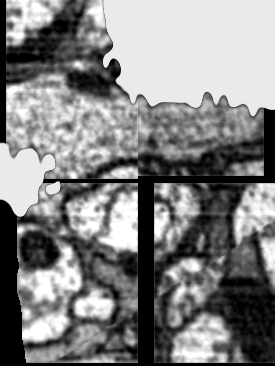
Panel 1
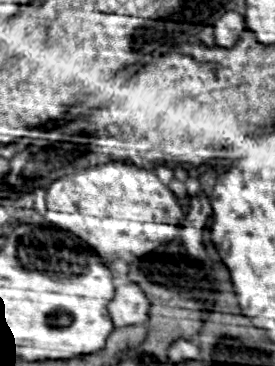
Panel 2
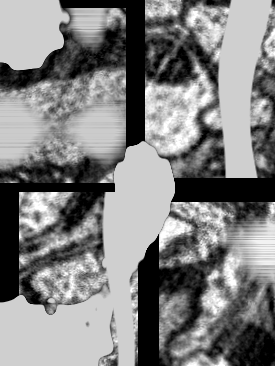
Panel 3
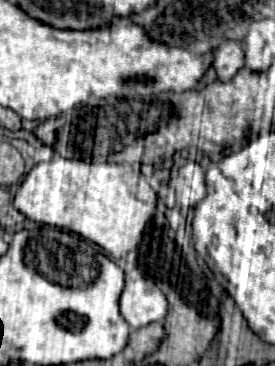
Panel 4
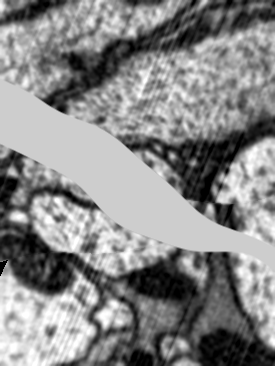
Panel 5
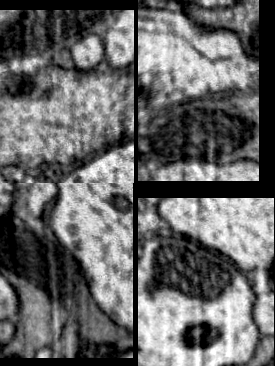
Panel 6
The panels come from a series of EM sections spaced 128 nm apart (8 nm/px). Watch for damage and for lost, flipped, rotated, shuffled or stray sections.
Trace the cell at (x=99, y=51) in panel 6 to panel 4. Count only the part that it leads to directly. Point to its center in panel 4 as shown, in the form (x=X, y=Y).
(x=229, y=57)

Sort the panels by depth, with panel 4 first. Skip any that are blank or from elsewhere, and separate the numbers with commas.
4, 6, 2, 5, 3, 1

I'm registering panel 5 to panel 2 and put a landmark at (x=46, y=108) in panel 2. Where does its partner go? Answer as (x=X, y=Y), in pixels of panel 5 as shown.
(x=41, y=83)

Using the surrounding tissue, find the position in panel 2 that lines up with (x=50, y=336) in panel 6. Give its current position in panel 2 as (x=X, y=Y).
(x=194, y=344)

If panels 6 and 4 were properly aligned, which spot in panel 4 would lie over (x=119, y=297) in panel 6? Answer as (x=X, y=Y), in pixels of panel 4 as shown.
(x=262, y=309)

